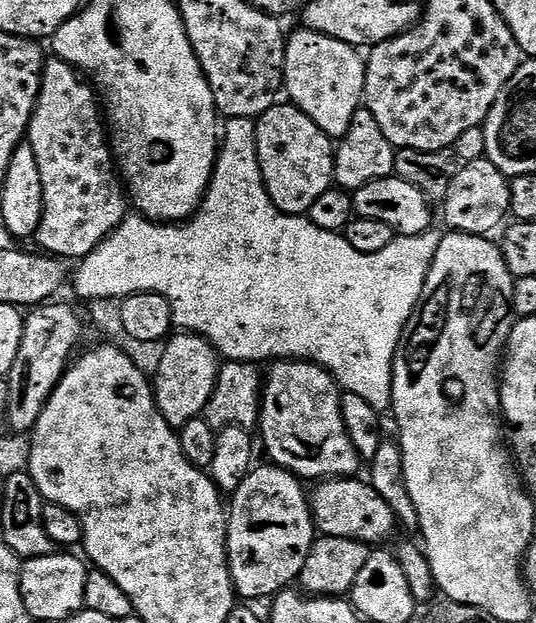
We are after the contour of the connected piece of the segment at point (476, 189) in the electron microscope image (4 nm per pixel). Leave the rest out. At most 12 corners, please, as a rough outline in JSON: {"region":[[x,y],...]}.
{"region":[[457,167],[442,208],[452,232],[491,237],[510,216],[509,177]]}

